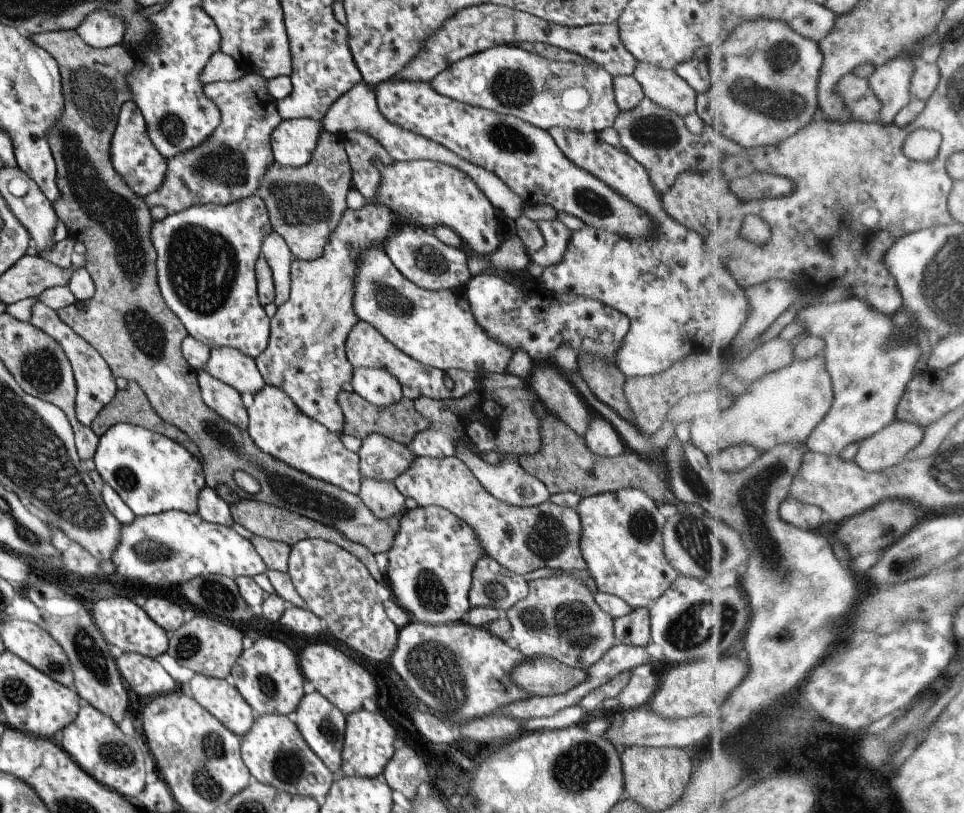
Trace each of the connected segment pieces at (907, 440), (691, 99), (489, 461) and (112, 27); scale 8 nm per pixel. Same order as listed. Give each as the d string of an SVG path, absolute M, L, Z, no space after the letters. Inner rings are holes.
M896 419L860 445L856 460L864 470L878 472L898 466L926 438L926 427L919 422Z
M638 61L631 75L660 108L682 118L695 112L697 92L676 71Z
M462 439L457 440L456 452L455 456L465 461L474 476L482 483L482 486L502 502L519 507L531 507L545 503L551 498L552 494L549 492L548 487L535 476L528 474L520 466L517 458L508 453L500 457L497 452L490 450L490 452L482 452L480 454L481 459L479 454L473 453Z
M96 11L89 14L76 31L91 47L105 49L122 44L125 24L114 13Z

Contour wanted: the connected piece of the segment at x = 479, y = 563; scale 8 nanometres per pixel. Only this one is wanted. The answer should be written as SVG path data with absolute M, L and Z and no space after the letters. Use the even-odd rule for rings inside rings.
M488 555L476 560L469 601L472 607L492 607L506 612L529 593L529 582Z

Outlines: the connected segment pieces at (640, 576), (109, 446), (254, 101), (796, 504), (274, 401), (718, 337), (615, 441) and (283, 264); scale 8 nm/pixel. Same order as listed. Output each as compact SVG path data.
M622 489L584 497L575 506L580 517L580 550L586 561L590 582L600 592L617 596L632 610L650 608L680 575L664 552L663 526L667 521L653 498L640 489Z
M118 423L100 437L93 456L105 484L114 487L136 517L183 510L196 513L199 494L207 486L203 464L186 447L153 430Z
M248 73L237 81L216 81L203 86L206 98L214 101L219 108L220 124L202 145L167 159L167 173L163 185L155 193L143 198L149 207L164 207L172 214L194 205L225 205L257 194L265 170L275 161L270 142L271 132L283 119L276 110L277 101L267 91L265 80L257 74Z
M788 498L780 503L780 516L800 530L805 530L806 526L818 528L827 520L826 512L818 505L810 505L800 500Z
M264 385L253 394L253 404L247 408L247 431L263 452L309 474L312 478L333 484L353 495L361 491L363 477L360 472L359 454L342 443L342 434L328 430L316 419L310 418L280 387Z
M561 126L552 127L547 130L550 136L554 139L554 142L558 145L558 148L562 151L562 154L570 162L573 162L576 166L587 170L590 174L593 174L596 178L599 178L606 186L609 186L614 192L622 195L626 200L629 200L634 206L642 209L646 214L648 214L651 222L655 225L657 231L651 237L638 237L631 239L630 237L621 237L620 235L615 235L614 233L609 233L604 229L595 229L594 227L586 228L585 230L580 229L572 233L572 238L569 241L567 248L567 253L564 255L562 262L551 267L545 267L542 271L540 278L537 282L540 282L539 286L547 291L552 291L553 293L566 294L566 293L576 293L579 295L584 295L597 301L603 302L605 305L614 307L616 310L623 312L628 315L630 319L630 328L627 332L627 336L624 337L623 345L619 348L616 355L616 366L620 369L622 374L628 377L647 377L650 375L660 374L664 372L667 368L670 368L681 356L695 351L702 352L724 352L731 342L735 340L736 337L742 332L743 327L747 324L748 318L740 318L740 308L738 304L734 306L732 304L732 271L728 268L727 263L723 254L720 253L719 256L711 251L711 248L705 243L705 240L701 237L701 234L695 233L693 230L687 229L687 226L676 222L669 214L668 211L663 207L663 200L661 199L661 194L656 190L653 185L651 178L649 177L648 171L645 166L642 166L635 158L630 156L630 153L616 148L611 144L604 141L597 133L583 133L580 131L570 130Z
M597 416L589 422L585 443L594 454L601 457L615 457L626 450L624 441L610 421Z
M272 230L263 238L261 256L267 260L273 272L275 304L277 307L282 306L289 299L291 291L293 252L282 236Z

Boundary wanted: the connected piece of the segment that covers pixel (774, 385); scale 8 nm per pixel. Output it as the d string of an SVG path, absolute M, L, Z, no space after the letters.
M826 356L816 359L797 359L787 367L768 373L767 377L753 382L749 389L737 398L732 408L720 416L714 416L708 430L706 424L692 426L690 440L706 456L714 451L722 452L736 445L749 444L761 450L771 451L780 445L806 444L818 425L828 416L835 404L835 379L830 372Z

